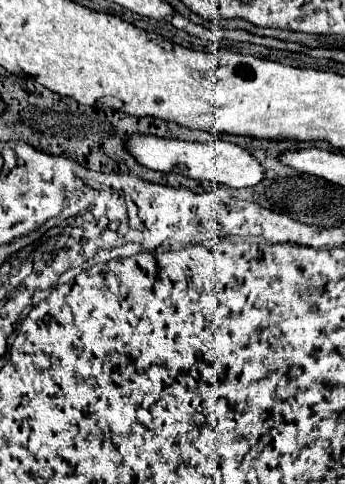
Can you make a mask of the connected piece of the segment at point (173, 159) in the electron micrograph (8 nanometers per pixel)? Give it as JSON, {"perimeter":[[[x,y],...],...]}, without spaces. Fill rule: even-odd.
{"perimeter":[[[131,135],[127,141],[129,153],[145,167],[161,173],[181,173],[195,181],[215,181],[227,187],[255,187],[265,177],[263,165],[243,147],[225,139],[213,139],[211,143],[193,143],[181,139],[159,139],[147,135]]]}

